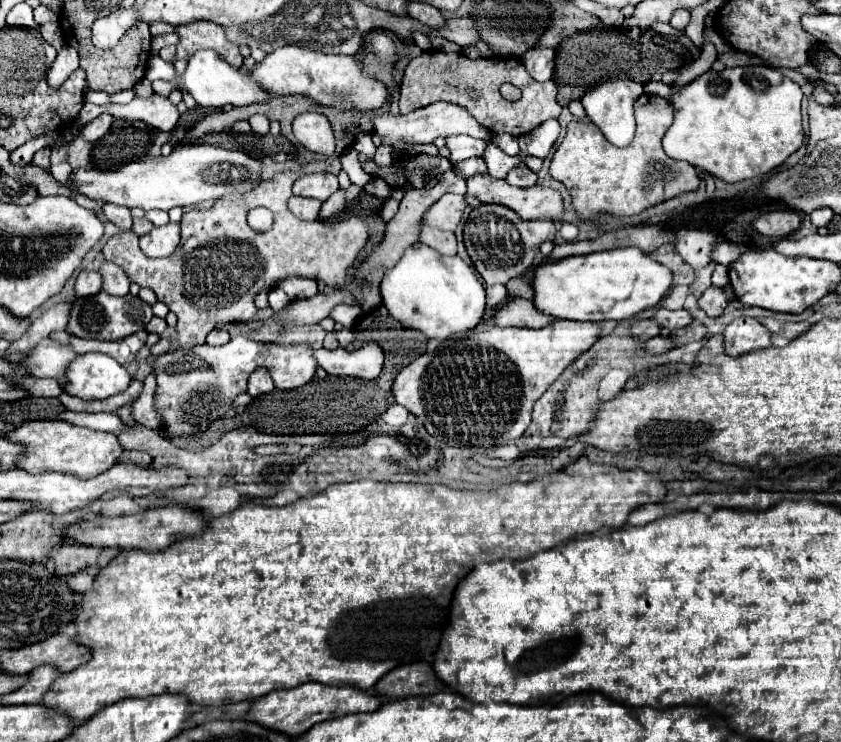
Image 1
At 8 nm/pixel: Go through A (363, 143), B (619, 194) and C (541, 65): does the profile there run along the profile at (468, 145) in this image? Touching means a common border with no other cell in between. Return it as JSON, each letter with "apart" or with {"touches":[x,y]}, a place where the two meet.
{"A":"apart","B":"apart","C":"apart"}

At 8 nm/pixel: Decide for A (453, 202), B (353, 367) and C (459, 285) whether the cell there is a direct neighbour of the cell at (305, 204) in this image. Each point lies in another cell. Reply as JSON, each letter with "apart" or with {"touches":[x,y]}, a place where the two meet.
{"A":"apart","B":"apart","C":"apart"}

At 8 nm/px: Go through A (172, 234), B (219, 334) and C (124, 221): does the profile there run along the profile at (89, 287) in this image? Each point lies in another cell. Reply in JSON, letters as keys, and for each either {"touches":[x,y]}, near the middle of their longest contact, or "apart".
{"A":"apart","B":"apart","C":"apart"}

